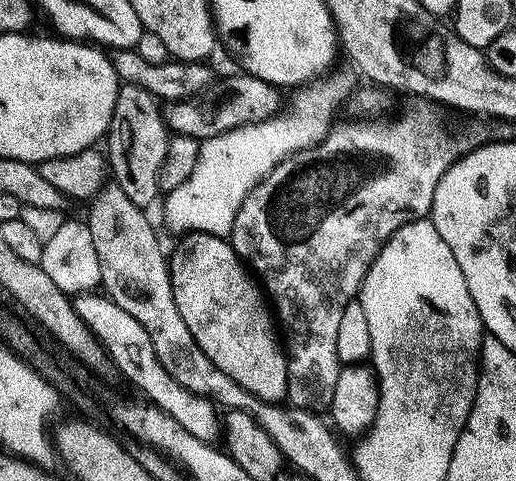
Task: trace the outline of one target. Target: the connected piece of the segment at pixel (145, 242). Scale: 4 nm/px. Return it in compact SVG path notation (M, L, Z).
M107 184L89 203L88 225L93 243L100 260L102 286L105 293L128 316L140 320L154 345L160 364L188 392L203 396L215 396L222 390L224 375L212 364L212 360L196 344L174 295L174 279L171 263L166 263L162 242L150 223L150 214L142 210L132 200L128 200L124 188L117 184Z

